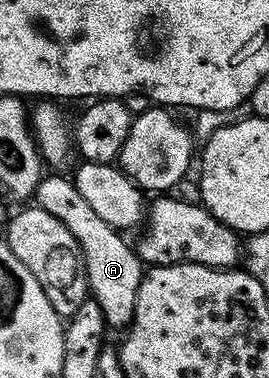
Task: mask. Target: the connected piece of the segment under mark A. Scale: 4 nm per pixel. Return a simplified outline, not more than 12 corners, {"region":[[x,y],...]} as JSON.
{"region":[[70,176],[34,204],[79,244],[90,296],[112,330],[130,325],[145,262]]}

